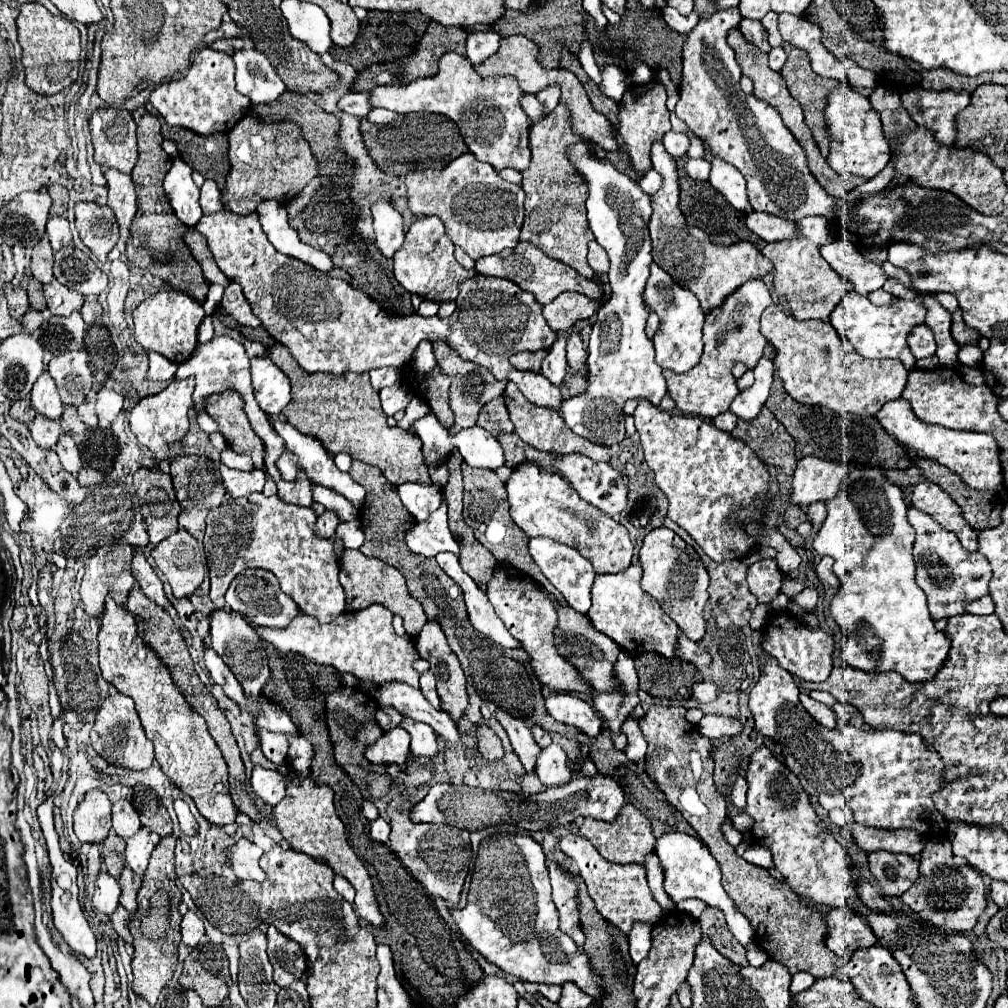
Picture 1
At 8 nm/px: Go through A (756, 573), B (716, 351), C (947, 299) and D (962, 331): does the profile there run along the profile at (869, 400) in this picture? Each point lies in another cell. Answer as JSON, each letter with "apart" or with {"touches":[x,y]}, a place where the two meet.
{"A":"apart","B":{"touches":[759,324]},"C":"apart","D":"apart"}

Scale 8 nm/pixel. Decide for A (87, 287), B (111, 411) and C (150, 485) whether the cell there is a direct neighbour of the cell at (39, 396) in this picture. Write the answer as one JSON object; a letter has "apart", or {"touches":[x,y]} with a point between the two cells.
{"A":"apart","B":"apart","C":"apart"}

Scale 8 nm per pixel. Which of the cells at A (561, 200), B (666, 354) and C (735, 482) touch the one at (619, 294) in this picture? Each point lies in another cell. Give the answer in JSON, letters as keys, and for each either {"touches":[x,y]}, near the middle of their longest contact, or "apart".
{"A":{"touches":[584,184]},"B":{"touches":[645,286]},"C":{"touches":[648,400]}}

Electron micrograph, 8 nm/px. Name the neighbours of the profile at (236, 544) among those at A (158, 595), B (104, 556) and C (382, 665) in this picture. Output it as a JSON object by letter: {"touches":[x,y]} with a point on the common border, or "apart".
{"A":"apart","B":"apart","C":{"touches":[318,619]}}

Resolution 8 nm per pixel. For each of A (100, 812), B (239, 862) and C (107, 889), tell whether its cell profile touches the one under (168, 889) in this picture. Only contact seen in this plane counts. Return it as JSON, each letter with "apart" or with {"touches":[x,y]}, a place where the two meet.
{"A":"apart","B":"apart","C":"apart"}

